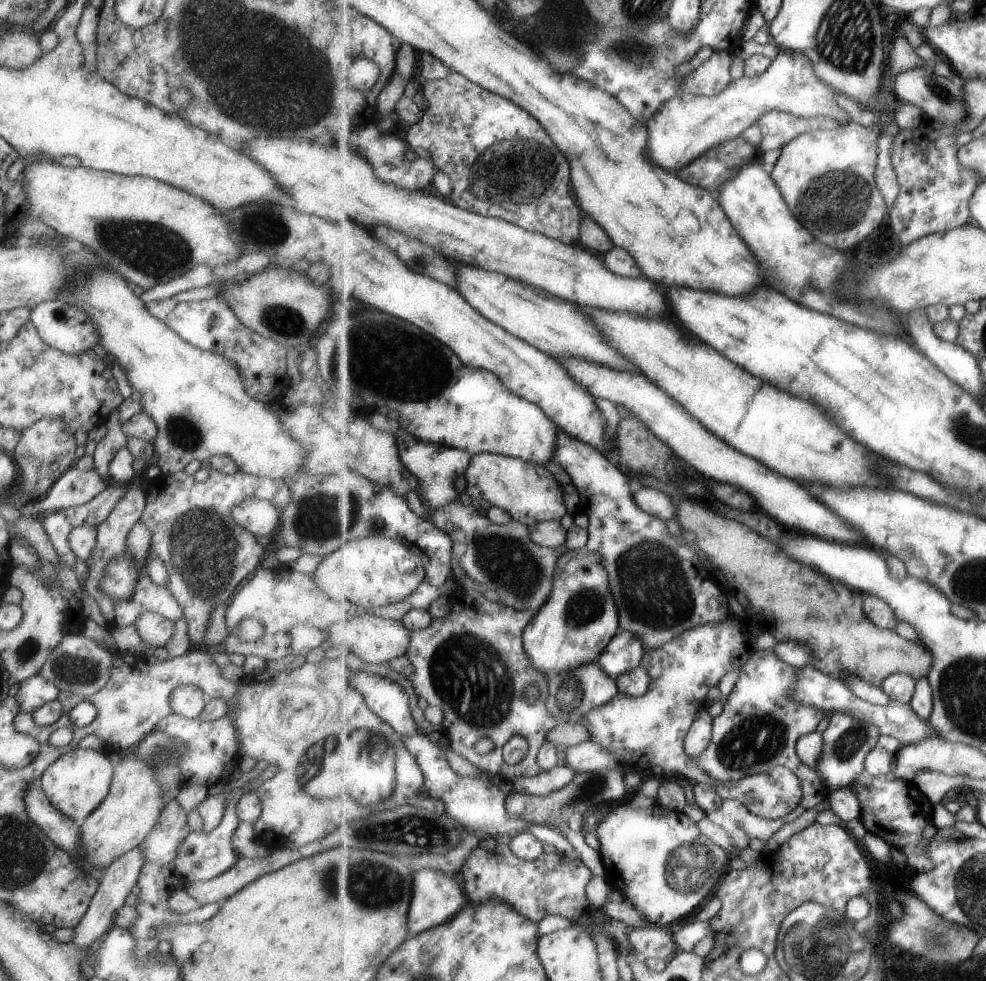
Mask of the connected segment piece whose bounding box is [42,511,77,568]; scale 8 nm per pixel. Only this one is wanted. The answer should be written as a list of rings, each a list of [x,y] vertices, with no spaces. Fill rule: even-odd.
[[[55,511],[44,518],[42,522],[52,546],[56,549],[62,564],[74,568],[77,556],[74,551],[70,548],[68,542],[68,535],[70,534],[71,528],[73,527],[68,518],[66,518],[65,511]]]

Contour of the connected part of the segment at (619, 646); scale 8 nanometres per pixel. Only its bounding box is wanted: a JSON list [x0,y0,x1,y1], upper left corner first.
[599,630,647,680]

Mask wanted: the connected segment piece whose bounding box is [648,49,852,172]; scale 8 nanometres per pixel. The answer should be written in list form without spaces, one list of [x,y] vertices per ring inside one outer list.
[[[783,49],[764,74],[755,77],[744,74],[743,77],[734,79],[718,96],[679,93],[664,102],[654,116],[656,120],[650,120],[648,126],[648,154],[656,166],[662,166],[672,172],[682,170],[708,150],[743,136],[748,128],[772,110],[784,110],[806,118],[830,116],[842,125],[850,124],[850,112],[840,104],[838,98],[841,93],[818,76],[814,61],[804,52]]]

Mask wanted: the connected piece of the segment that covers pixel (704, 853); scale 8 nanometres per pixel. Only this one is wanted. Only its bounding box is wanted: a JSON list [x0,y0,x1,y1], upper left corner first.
[596,802,733,928]

